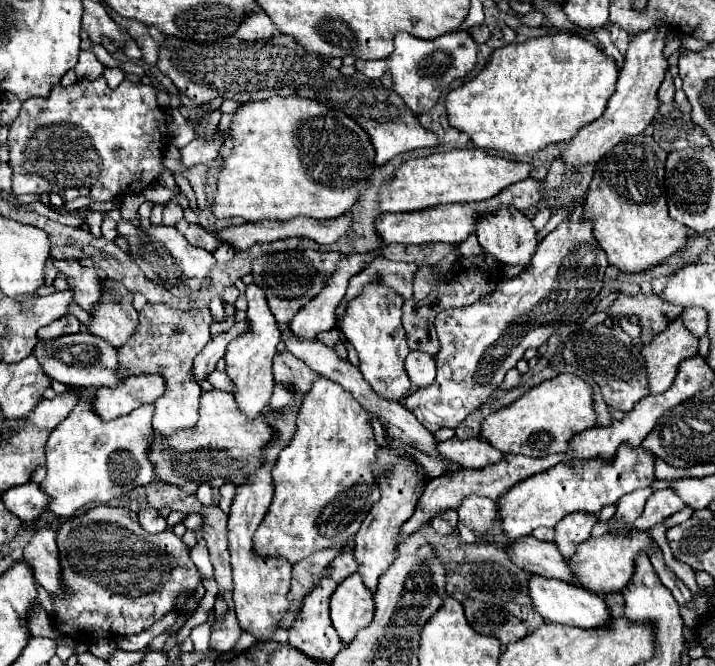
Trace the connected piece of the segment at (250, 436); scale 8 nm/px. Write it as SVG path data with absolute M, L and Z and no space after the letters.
M201 392L199 422L195 424L195 430L179 430L179 434L171 434L171 438L159 438L159 434L153 432L151 462L155 466L155 478L179 486L179 490L187 494L197 494L201 484L243 484L249 474L261 466L261 450L269 438L273 438L273 428L267 422L269 414L271 412L263 412L257 420L247 420L229 392Z

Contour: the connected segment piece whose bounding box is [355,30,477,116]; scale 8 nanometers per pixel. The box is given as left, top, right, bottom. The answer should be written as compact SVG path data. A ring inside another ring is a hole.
M465 30L443 34L435 40L421 40L415 36L409 36L407 32L399 32L395 36L395 52L385 60L356 60L355 67L372 80L383 78L385 74L393 80L393 90L403 98L403 102L415 112L415 116L421 116L423 112L429 112L441 92L457 78L467 76L477 64L477 44ZM433 52L445 52L449 58L429 58Z

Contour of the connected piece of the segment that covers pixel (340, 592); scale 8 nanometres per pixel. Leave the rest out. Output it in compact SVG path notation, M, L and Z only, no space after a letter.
M359 574L347 576L337 586L329 600L329 614L343 644L349 644L361 628L369 626L375 614L375 602Z

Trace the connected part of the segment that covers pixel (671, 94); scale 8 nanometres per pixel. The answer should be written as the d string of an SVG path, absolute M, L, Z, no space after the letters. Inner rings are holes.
M667 72L661 88L659 88L659 100L661 102L673 102L675 98L675 86L673 86L673 76Z

